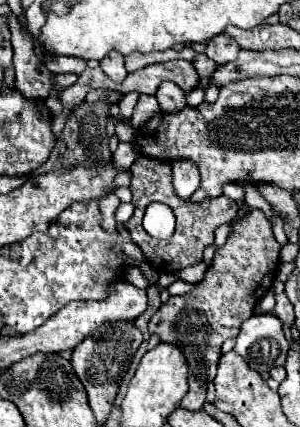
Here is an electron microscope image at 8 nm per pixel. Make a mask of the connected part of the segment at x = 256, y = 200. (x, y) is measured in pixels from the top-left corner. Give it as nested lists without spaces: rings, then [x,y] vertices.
[[[239,182],[239,185],[241,185],[244,189],[244,201],[246,201],[247,205],[250,208],[258,207],[264,212],[268,220],[272,222],[275,213],[270,204],[261,196],[260,192],[257,190],[256,185],[252,183],[245,184],[241,182]]]

